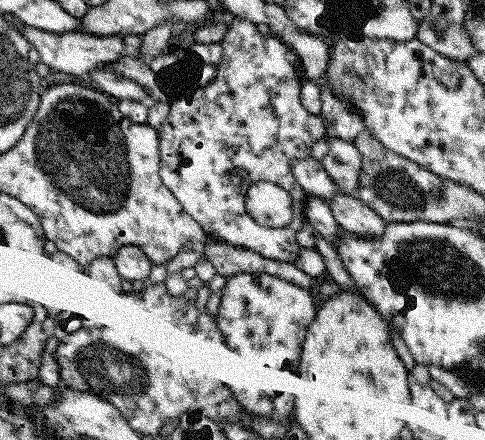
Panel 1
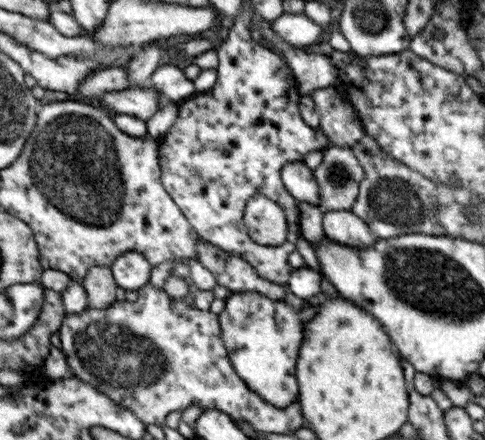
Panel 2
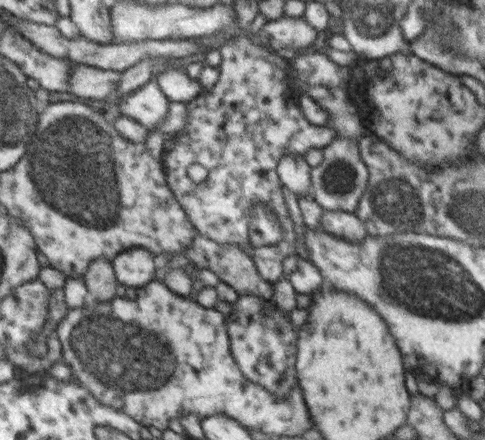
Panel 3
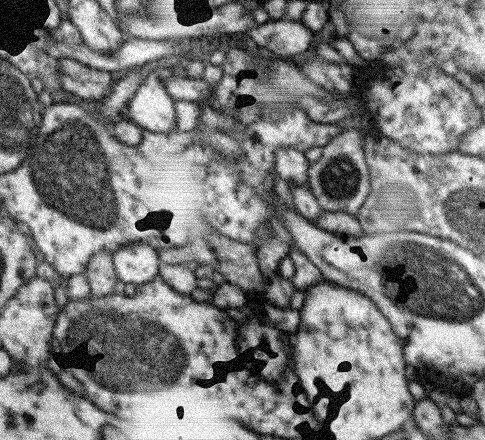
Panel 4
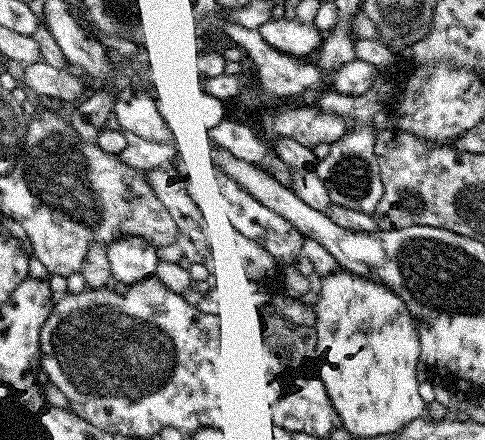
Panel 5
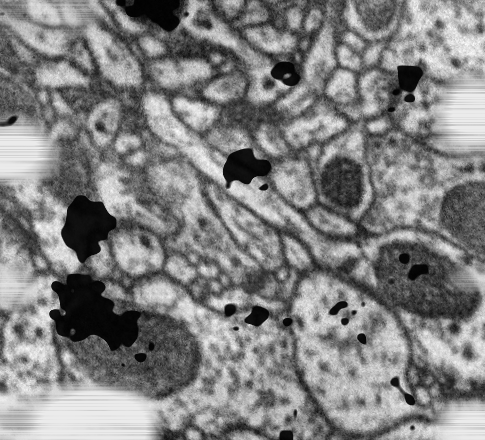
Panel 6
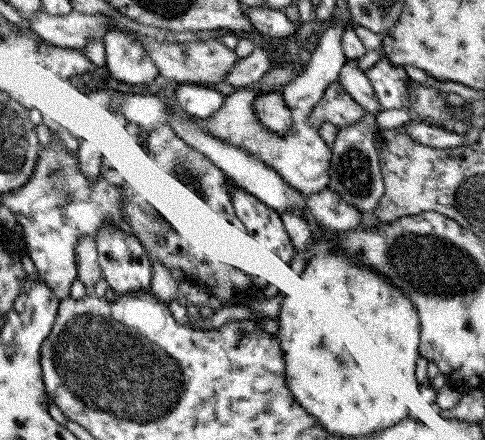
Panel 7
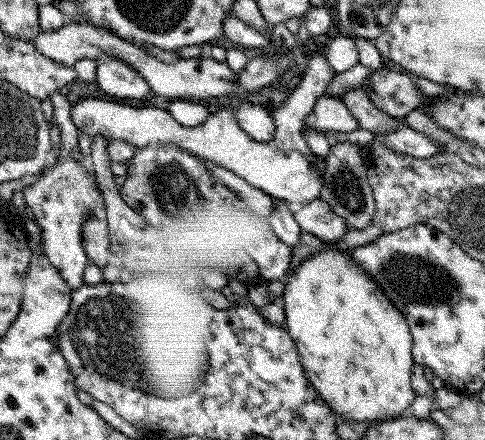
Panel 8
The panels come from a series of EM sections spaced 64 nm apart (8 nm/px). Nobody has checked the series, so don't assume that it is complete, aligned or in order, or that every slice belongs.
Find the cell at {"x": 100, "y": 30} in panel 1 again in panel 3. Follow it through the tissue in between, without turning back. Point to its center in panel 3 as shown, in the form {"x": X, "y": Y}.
{"x": 131, "y": 22}

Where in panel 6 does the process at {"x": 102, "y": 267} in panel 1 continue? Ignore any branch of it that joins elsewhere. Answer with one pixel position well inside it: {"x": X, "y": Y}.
{"x": 101, "y": 260}

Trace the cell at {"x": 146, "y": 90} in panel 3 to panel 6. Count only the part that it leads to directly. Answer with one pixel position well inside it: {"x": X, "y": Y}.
{"x": 467, "y": 319}

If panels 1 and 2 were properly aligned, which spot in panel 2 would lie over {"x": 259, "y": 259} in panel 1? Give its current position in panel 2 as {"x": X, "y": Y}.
{"x": 253, "y": 276}

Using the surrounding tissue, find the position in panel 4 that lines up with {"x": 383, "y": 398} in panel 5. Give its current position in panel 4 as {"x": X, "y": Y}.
{"x": 372, "y": 401}

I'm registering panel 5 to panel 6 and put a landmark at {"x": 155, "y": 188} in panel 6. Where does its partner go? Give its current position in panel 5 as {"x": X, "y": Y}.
{"x": 147, "y": 190}

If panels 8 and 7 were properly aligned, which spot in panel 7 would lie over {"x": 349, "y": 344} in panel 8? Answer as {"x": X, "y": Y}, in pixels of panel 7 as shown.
{"x": 342, "y": 352}

